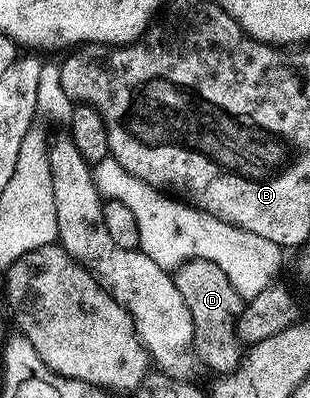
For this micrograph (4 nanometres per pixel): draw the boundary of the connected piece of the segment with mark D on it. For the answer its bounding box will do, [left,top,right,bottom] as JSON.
[173,260,244,374]

